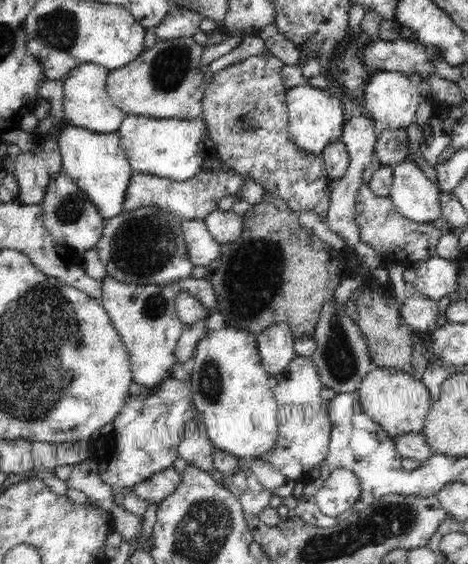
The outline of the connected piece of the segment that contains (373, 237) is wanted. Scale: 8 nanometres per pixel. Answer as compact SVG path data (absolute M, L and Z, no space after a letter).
M362 184L356 200L356 222L360 227L360 241L380 253L387 261L412 263L416 259L428 260L437 256L437 245L442 236L430 223L417 223L401 216L389 197L378 197Z

